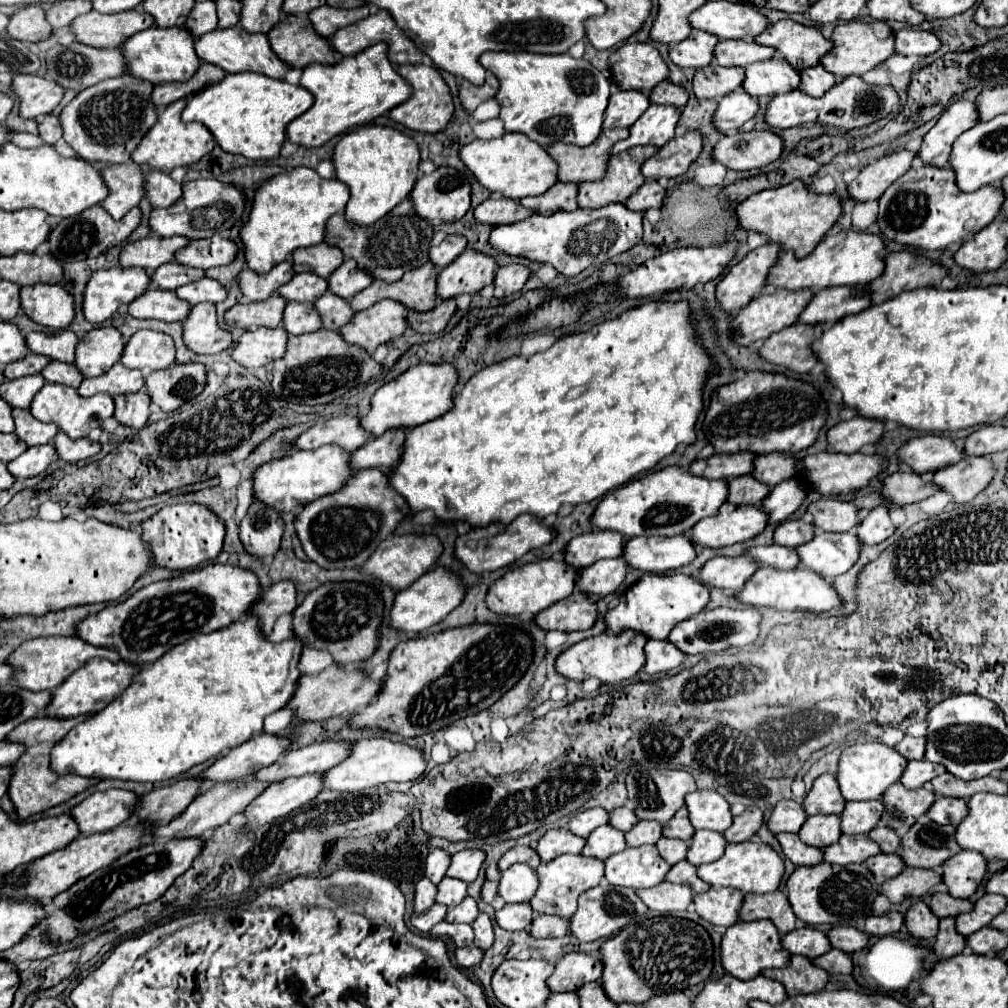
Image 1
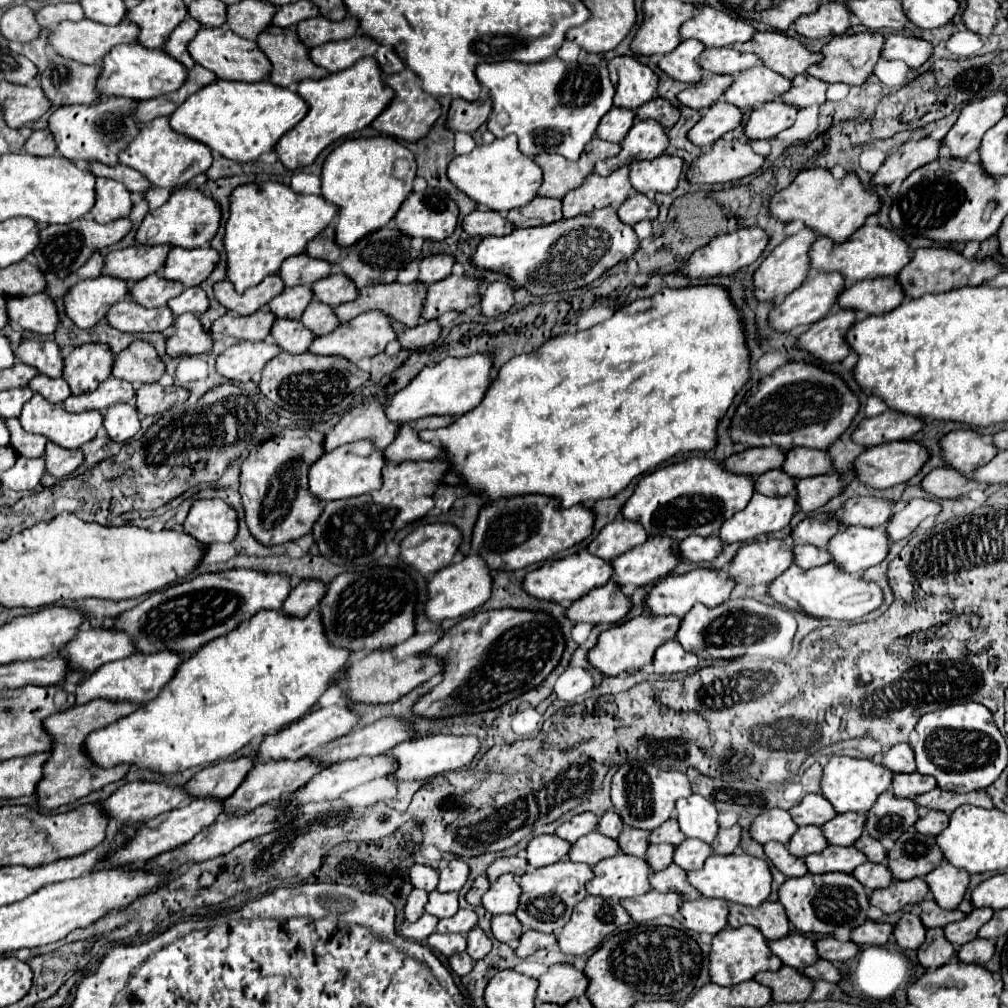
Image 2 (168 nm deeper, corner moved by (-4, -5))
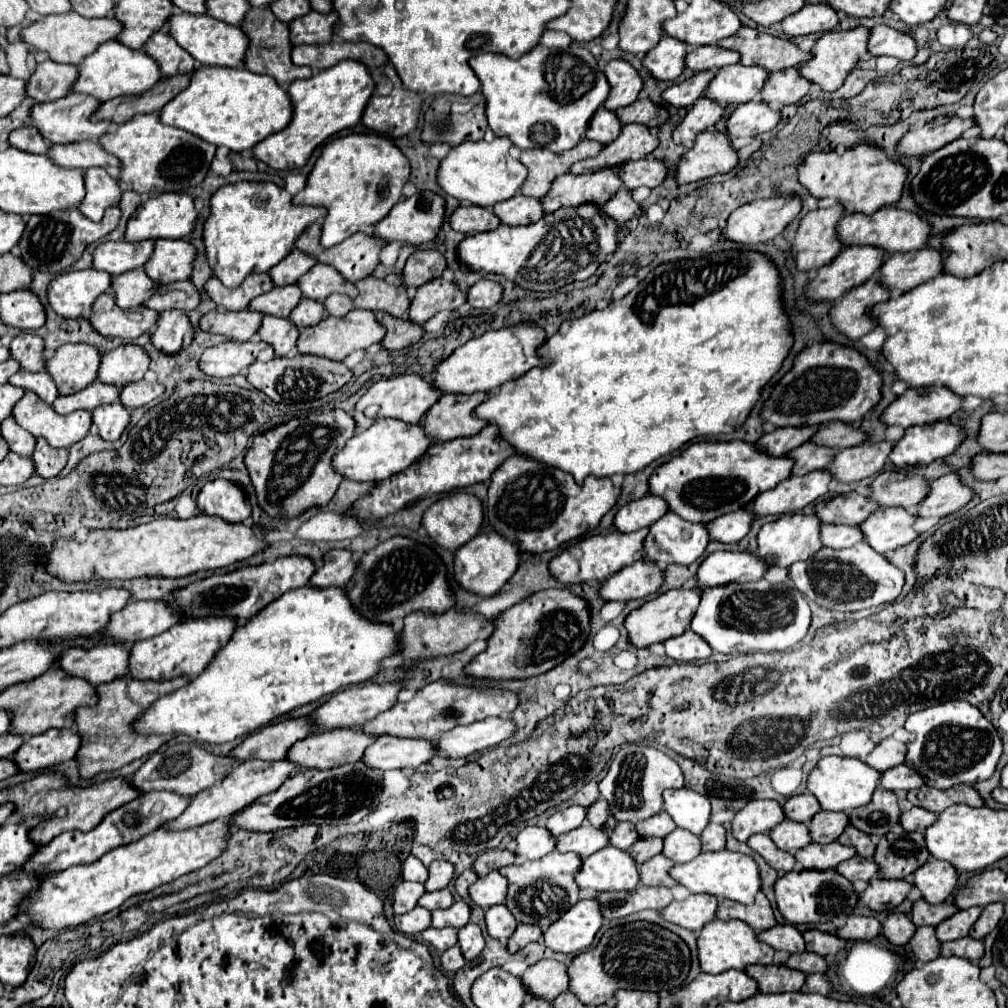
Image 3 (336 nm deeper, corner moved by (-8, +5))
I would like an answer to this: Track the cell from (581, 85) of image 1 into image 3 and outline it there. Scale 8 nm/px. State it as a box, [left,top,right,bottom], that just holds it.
[469,46,609,152]

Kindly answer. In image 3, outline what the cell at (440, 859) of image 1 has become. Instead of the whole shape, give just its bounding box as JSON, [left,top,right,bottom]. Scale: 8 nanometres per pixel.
[403,856,427,884]

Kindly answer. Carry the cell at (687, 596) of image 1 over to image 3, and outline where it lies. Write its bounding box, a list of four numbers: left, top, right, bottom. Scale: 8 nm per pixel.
[697,552,769,588]

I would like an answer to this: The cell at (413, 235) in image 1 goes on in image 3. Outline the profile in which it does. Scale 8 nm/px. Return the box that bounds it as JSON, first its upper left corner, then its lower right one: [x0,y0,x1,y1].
[295,224,385,282]

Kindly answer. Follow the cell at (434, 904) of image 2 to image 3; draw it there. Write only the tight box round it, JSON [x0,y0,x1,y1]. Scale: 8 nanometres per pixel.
[419,888,453,910]

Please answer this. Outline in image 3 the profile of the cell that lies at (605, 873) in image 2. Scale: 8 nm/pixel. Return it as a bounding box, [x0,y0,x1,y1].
[575,846,639,890]

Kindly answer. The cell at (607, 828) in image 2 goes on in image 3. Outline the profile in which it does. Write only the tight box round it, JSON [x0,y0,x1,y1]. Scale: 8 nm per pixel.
[587,798,615,834]

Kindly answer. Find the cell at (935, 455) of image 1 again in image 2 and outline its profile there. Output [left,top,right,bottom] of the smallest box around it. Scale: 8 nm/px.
[939,430,997,476]

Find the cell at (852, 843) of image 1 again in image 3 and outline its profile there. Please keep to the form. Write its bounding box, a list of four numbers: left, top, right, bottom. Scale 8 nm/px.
[793,842,857,870]

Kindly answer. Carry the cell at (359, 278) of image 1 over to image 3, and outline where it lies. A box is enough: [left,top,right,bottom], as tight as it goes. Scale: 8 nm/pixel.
[297,264,357,300]

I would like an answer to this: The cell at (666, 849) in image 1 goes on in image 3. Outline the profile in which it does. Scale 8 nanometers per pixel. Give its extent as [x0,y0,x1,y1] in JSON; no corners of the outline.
[629,838,663,866]

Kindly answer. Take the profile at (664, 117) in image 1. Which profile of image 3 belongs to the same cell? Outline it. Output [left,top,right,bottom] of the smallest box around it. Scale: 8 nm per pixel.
[571,124,657,174]

